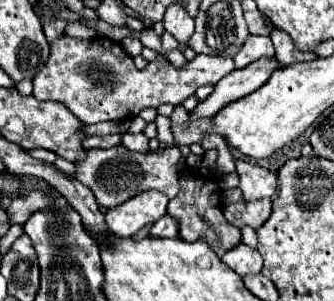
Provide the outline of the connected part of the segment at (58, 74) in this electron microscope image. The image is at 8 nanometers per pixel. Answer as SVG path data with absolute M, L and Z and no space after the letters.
M62 36L50 48L50 58L34 78L34 96L38 100L54 100L64 104L84 124L132 120L140 110L158 108L166 102L178 106L192 96L200 86L216 84L222 76L234 70L232 58L198 54L182 70L170 62L150 62L144 70L136 70L132 56L108 38L76 40Z

